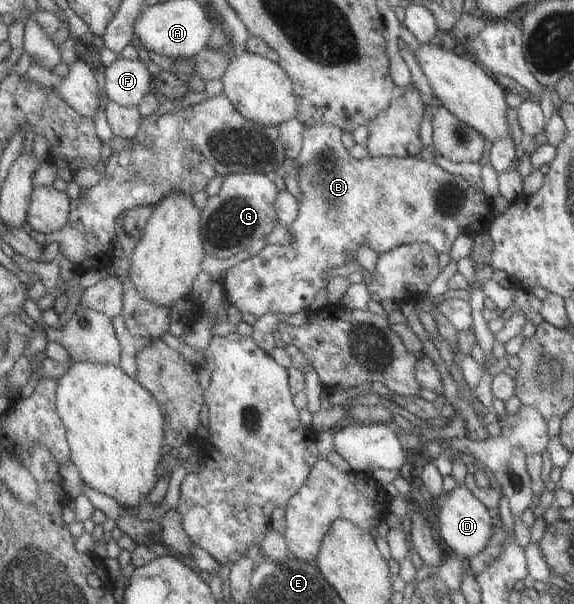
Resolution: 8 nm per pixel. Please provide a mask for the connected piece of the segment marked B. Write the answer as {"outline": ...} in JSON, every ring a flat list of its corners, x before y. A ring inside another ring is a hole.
{"outline":[[305,124,302,147,295,160,299,165,301,199,296,217,284,226,293,242,287,245,267,244,256,256,250,256,223,273,221,289,224,298,242,313,249,312,260,317,267,312,294,314,306,310,315,300,315,294,326,290,329,280,327,271,355,260,356,252,362,245,369,246,379,255,407,243,425,243,438,254,447,253,459,234,471,236,473,233,487,232,496,217,492,199,487,198,482,190,471,188,463,176,451,174,419,156,356,159,343,145,343,133,332,124]]}

